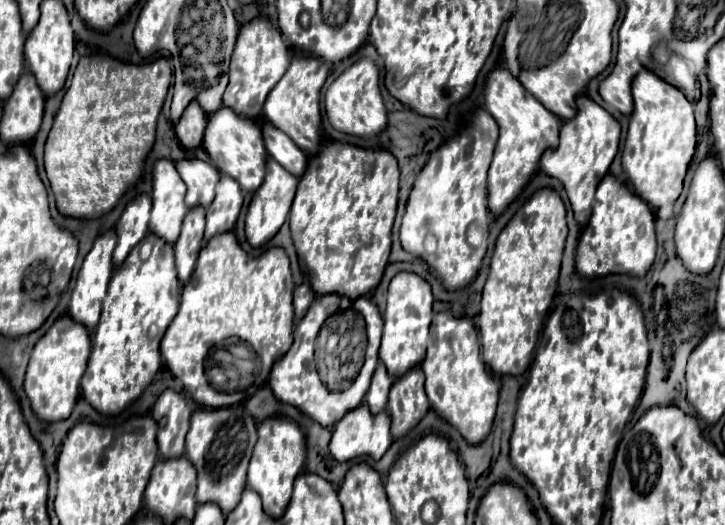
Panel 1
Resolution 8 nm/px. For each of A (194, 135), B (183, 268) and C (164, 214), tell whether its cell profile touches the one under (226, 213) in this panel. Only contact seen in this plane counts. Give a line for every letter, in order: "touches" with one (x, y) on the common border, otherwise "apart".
A: apart
B: touches (204, 225)
C: apart

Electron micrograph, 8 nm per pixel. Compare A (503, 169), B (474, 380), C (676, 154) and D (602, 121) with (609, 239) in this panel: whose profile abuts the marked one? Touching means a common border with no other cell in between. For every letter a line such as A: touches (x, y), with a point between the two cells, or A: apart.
A: apart
B: apart
C: touches (640, 196)
D: touches (593, 199)

